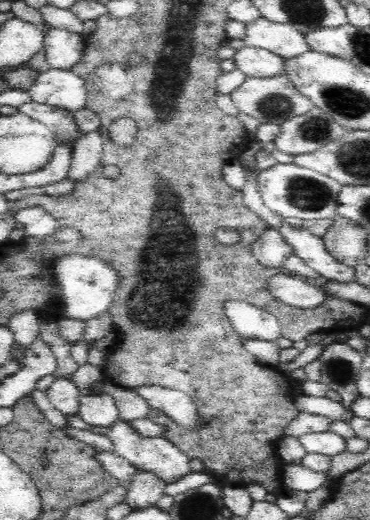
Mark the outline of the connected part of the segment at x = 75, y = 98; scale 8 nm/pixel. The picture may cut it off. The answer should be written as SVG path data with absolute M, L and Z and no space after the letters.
M54 69L37 73L25 91L30 95L31 102L50 106L72 116L85 108L88 94L80 77L68 70Z

